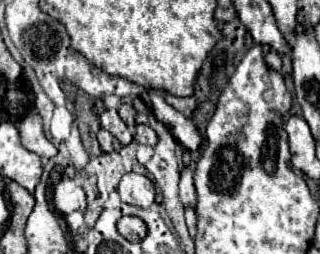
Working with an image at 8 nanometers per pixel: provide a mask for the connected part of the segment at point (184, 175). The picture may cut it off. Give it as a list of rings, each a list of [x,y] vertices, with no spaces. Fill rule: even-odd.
[[[183,168],[183,170],[181,170],[181,180],[179,180],[179,196],[181,196],[183,206],[195,208],[197,194],[195,194],[195,186],[193,186],[193,172],[191,172],[191,168]]]

